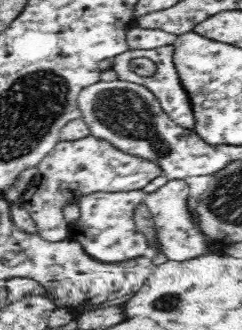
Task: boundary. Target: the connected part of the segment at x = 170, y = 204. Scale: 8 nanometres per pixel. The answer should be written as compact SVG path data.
M168 180L154 192L147 193L145 204L154 220L154 228L157 232L157 245L160 252L164 253L170 261L187 261L198 256L212 254L213 240L202 234L199 228L198 218L188 210L188 184L185 180Z

